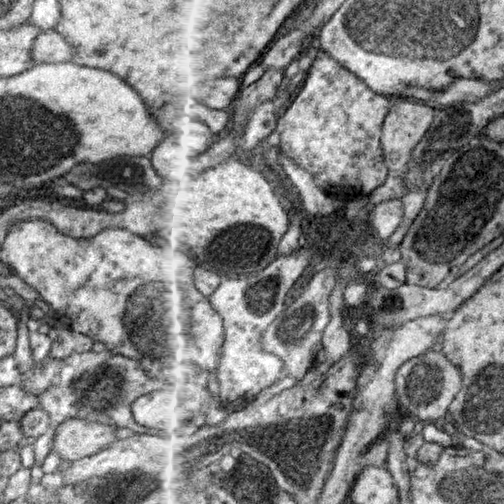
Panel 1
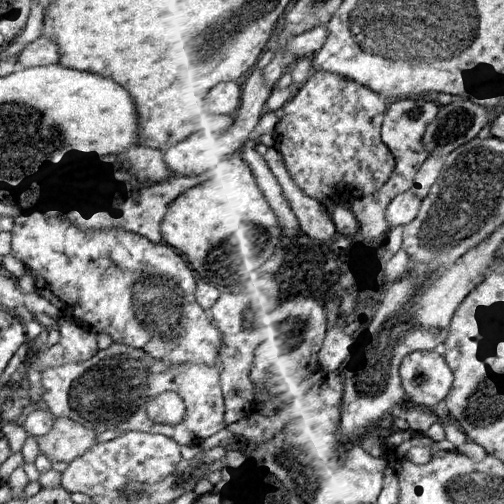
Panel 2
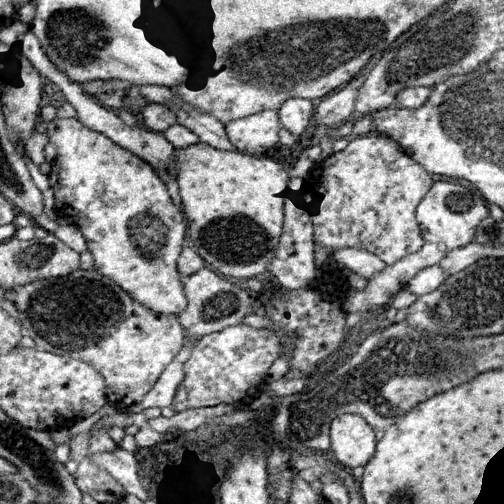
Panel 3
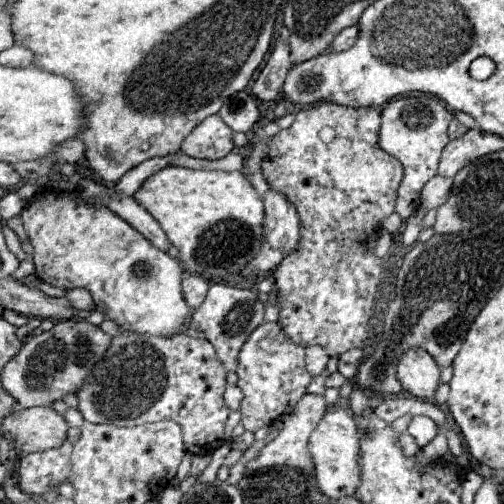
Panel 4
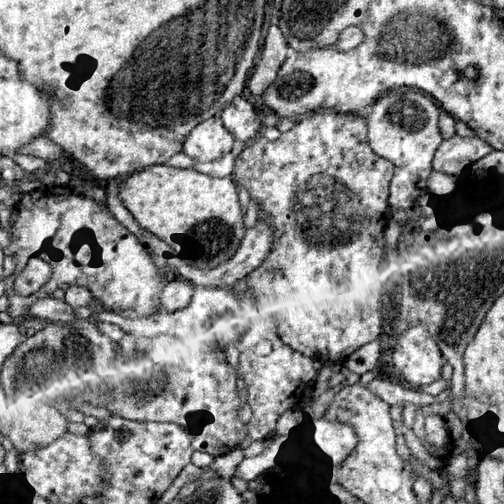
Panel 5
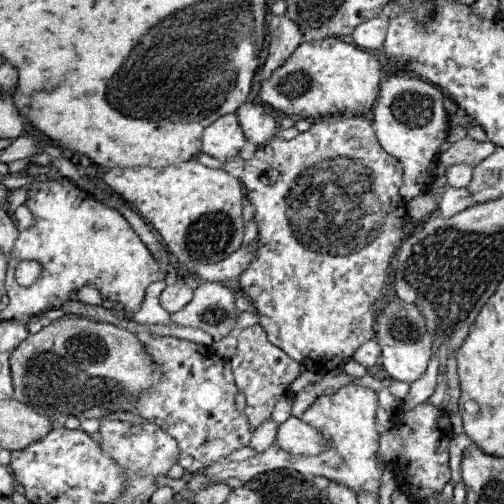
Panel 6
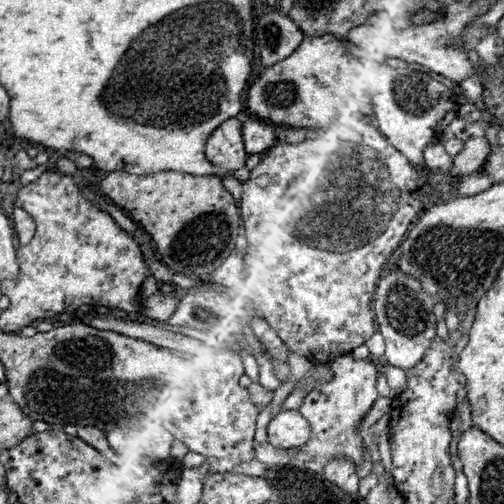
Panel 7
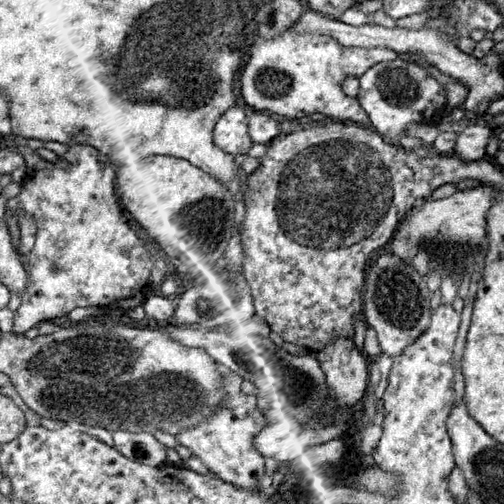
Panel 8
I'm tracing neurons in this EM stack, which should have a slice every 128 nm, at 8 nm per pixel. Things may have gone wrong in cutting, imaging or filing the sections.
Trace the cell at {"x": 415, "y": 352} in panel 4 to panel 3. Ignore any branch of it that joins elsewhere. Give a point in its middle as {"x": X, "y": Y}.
{"x": 354, "y": 443}

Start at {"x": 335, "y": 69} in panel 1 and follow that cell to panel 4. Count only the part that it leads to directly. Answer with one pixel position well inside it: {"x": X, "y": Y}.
{"x": 329, "y": 164}

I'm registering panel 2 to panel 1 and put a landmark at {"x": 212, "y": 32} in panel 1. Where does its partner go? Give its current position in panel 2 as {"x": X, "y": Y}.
{"x": 209, "y": 31}

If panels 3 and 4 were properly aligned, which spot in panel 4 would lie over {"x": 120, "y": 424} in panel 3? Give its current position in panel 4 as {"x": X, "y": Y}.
{"x": 207, "y": 464}

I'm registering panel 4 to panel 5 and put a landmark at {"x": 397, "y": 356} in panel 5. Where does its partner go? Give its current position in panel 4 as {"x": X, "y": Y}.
{"x": 390, "y": 359}

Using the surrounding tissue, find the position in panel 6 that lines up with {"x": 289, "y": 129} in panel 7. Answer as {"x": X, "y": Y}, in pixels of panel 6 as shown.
{"x": 292, "y": 123}

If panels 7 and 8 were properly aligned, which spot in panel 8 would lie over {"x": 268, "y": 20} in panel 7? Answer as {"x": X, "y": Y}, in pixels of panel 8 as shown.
{"x": 268, "y": 7}

